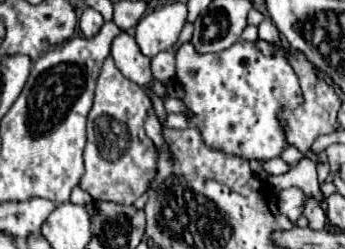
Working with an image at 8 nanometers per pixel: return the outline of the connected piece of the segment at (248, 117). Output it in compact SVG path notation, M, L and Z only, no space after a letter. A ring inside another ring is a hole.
M238 40L218 54L198 54L186 42L176 50L176 82L184 88L182 102L192 114L188 124L196 126L212 150L266 162L290 146L284 134L286 122L280 118L280 112L300 106L304 98L298 76L282 48L266 56L256 48L256 42Z

